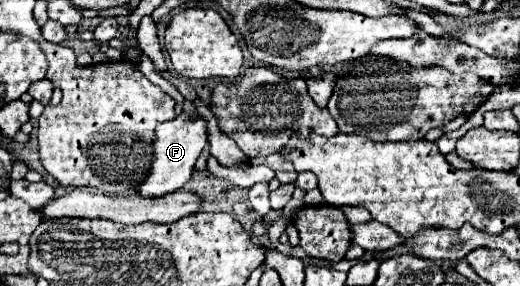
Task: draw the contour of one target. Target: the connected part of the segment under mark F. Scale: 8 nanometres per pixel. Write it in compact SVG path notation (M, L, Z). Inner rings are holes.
M182 112L180 116L158 124L156 140L154 140L154 162L150 166L148 178L138 188L138 194L144 198L158 198L174 190L180 190L190 180L194 164L206 144L208 144L208 128L202 116L192 118L192 116L186 116L186 112Z

